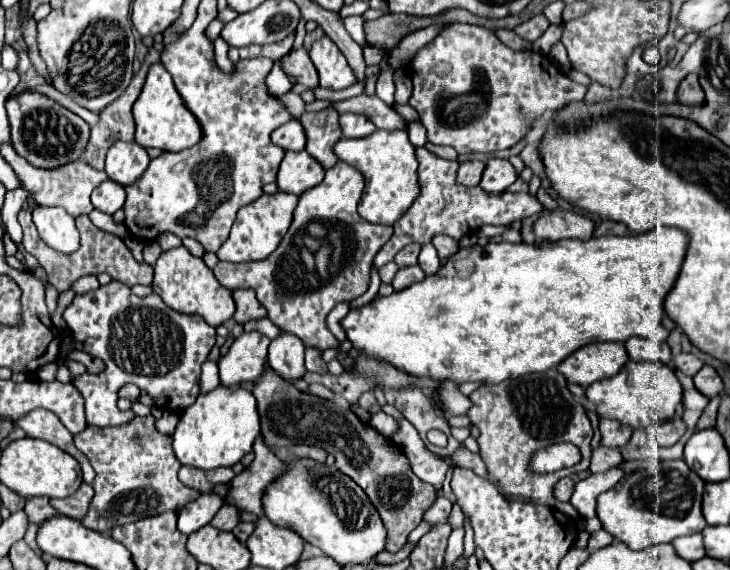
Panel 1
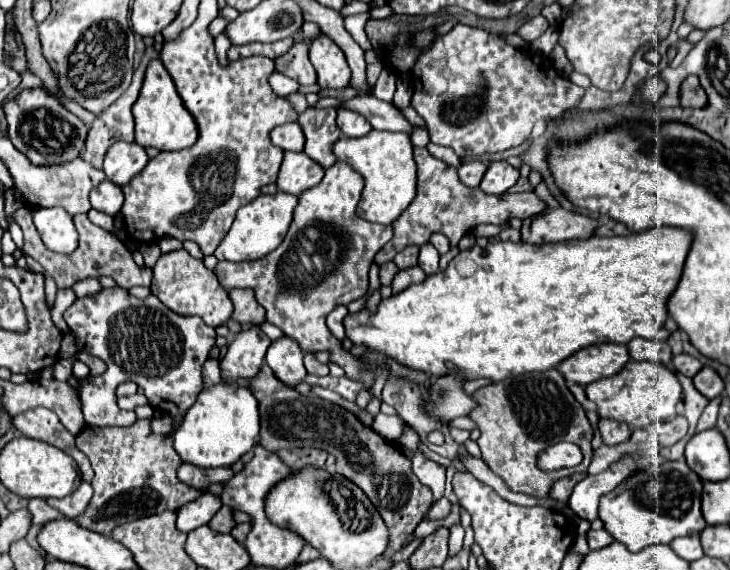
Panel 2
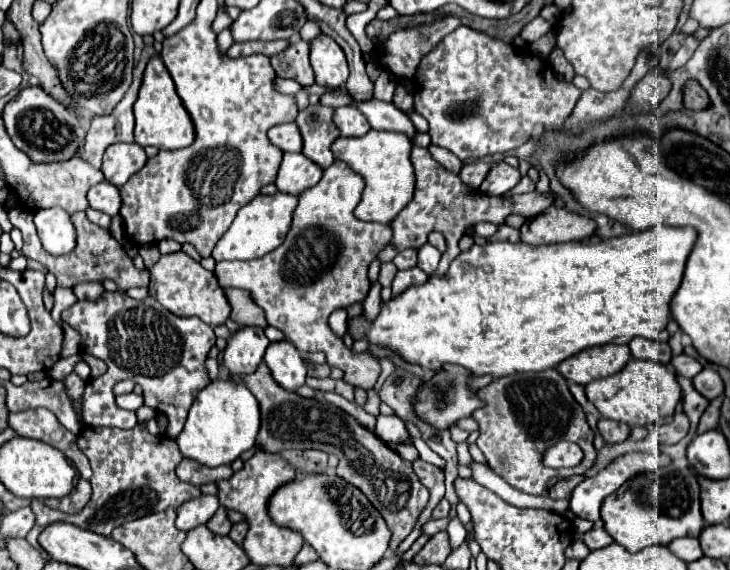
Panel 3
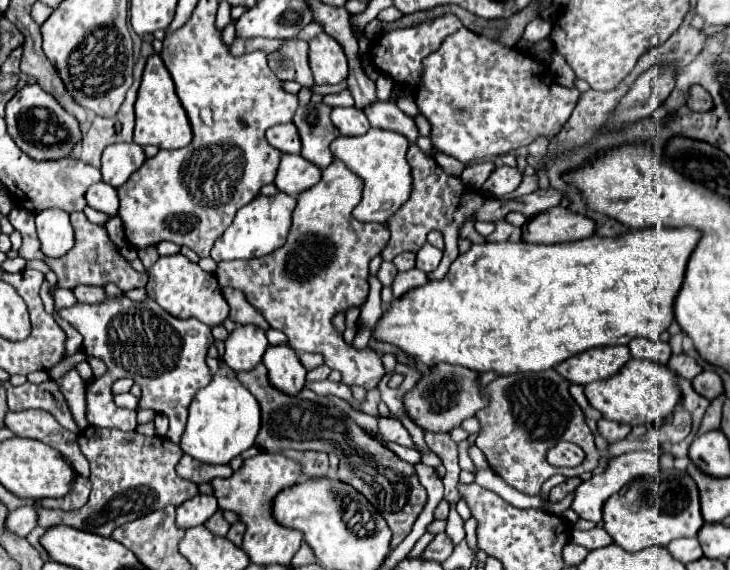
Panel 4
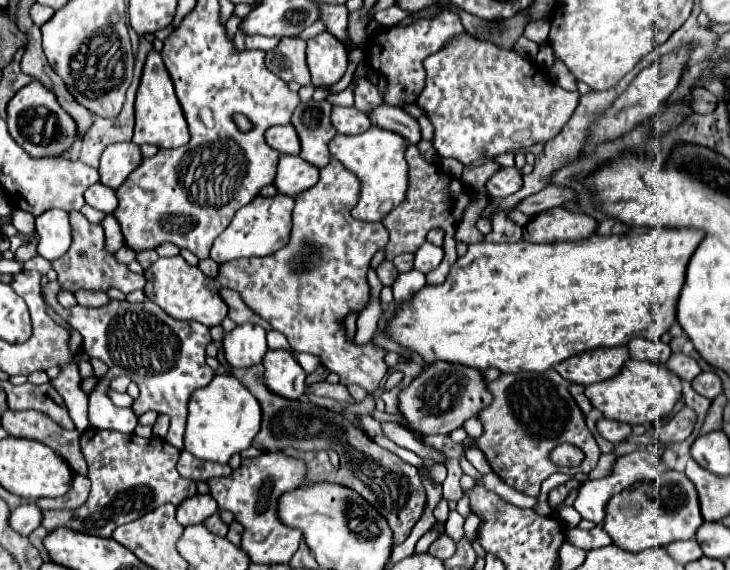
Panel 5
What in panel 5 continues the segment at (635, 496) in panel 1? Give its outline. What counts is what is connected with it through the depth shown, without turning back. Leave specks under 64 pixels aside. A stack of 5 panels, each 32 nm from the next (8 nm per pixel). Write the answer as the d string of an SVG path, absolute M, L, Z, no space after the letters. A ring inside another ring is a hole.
M666 472L666 482L646 480L610 498L604 516L604 530L616 546L628 552L640 552L654 546L668 546L674 540L688 540L696 536L704 518L700 514L698 492L684 472Z

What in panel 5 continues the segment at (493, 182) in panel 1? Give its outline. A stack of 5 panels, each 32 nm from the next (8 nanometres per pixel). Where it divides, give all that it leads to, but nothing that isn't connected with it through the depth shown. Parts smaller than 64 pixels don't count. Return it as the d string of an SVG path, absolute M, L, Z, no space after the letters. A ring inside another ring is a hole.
M500 168L488 182L486 192L490 198L504 198L520 190L522 186L522 172L516 168Z

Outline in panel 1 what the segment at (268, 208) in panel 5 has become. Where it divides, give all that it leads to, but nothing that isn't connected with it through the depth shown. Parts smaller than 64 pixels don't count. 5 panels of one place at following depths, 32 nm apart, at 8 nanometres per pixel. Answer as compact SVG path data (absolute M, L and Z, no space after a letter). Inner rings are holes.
M278 190L276 194L264 194L256 202L240 208L240 212L234 220L232 232L230 232L228 240L222 244L222 248L216 252L216 256L220 260L228 260L228 262L254 262L254 260L268 258L276 250L276 246L280 244L284 234L288 232L296 206L298 206L296 194Z

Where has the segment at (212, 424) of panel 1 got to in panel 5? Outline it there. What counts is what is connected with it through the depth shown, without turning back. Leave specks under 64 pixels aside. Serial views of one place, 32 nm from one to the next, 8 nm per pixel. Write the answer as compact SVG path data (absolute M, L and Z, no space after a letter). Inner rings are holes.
M216 374L212 382L192 394L188 404L188 426L184 434L184 450L206 462L228 464L234 454L252 446L260 430L260 404L258 400L230 374Z

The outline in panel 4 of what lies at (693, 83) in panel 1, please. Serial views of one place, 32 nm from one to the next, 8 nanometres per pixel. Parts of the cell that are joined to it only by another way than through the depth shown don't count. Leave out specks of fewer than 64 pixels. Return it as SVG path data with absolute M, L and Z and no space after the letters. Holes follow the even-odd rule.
M692 84L688 98L686 98L686 106L694 112L706 112L712 108L712 96L702 86Z

